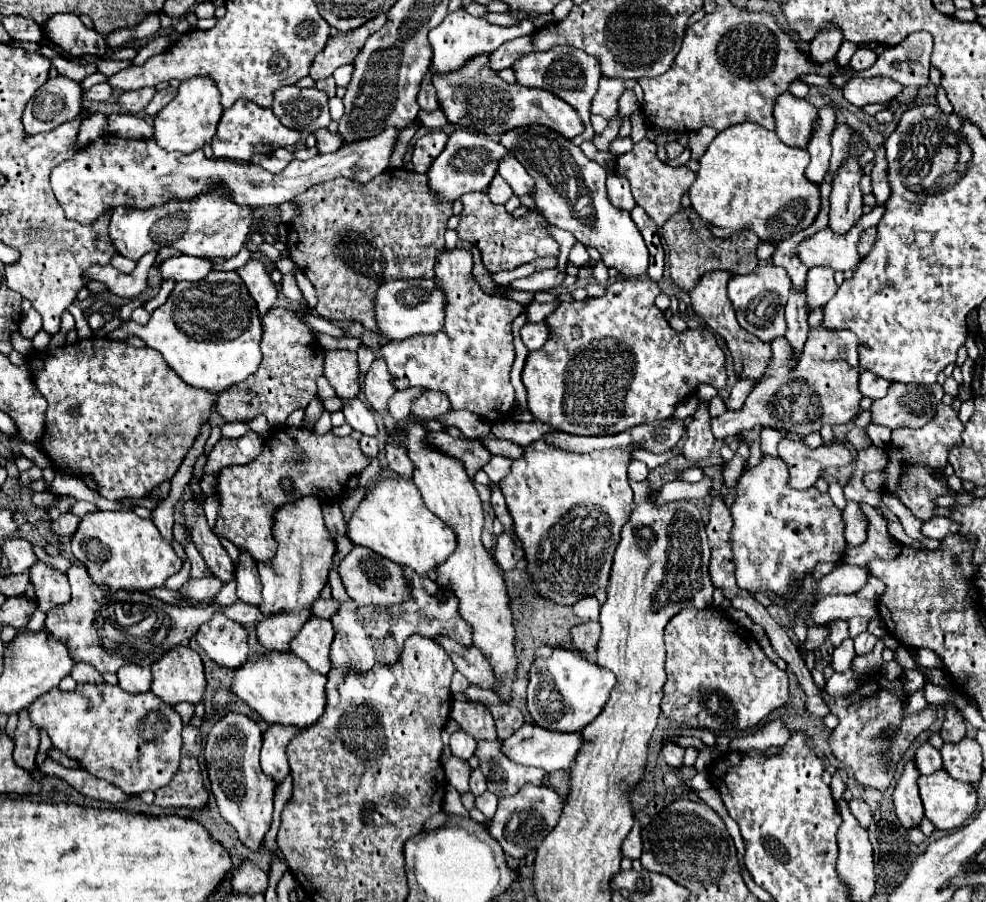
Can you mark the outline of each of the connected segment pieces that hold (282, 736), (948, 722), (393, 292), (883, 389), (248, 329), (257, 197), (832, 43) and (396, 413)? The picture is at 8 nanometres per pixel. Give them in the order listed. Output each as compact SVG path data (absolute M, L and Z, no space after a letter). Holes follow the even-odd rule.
M267 727L263 733L263 747L261 747L261 769L263 773L271 775L275 783L281 783L289 775L287 763L287 743L299 735L299 727Z
M943 703L941 709L945 711L945 721L943 721L943 727L939 733L941 733L943 741L957 743L959 739L965 737L965 719L961 717L959 709L951 703Z
M409 279L409 281L393 281L385 283L377 291L375 313L377 323L383 337L399 341L419 333L435 333L443 329L443 309L447 305L447 297L443 287L435 287L435 279Z
M863 371L861 377L859 377L859 389L863 391L865 397L871 397L871 399L881 399L887 395L887 389L889 389L889 381L887 379L879 379L877 375L873 375L871 371Z
M215 271L197 283L179 281L169 299L153 311L147 325L141 327L135 321L125 321L107 337L127 341L131 335L141 337L147 347L157 349L187 385L211 393L221 393L241 383L261 363L261 315L255 311L255 301L235 271ZM213 275L215 281L211 281Z
M385 129L381 135L361 139L357 143L341 145L339 151L329 155L317 155L307 161L291 161L283 173L273 175L259 165L239 165L223 159L207 159L203 151L191 155L169 153L161 149L155 139L121 139L115 135L103 135L97 141L85 145L69 161L57 165L51 173L51 189L63 207L67 219L83 225L93 223L103 211L113 207L139 207L147 209L163 205L169 199L193 199L215 187L225 187L229 199L239 205L263 207L281 205L295 195L301 195L309 187L331 181L337 177L367 183L375 175L389 167L389 155L397 143L397 131Z
M825 27L811 41L809 57L817 63L825 63L837 55L841 43L843 43L843 35L839 33L839 27Z
M407 389L407 391L397 391L393 397L391 397L391 403L387 405L387 409L391 411L391 415L397 419L397 421L403 421L407 419L407 415L411 413L411 403L423 395L427 391L419 391L419 389Z

